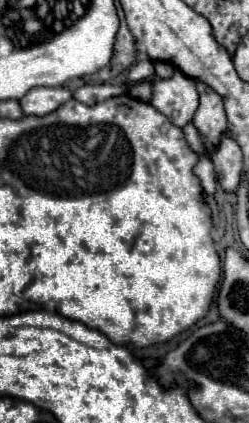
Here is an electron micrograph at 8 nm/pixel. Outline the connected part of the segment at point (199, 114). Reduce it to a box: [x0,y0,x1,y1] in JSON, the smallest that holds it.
[193,80,227,150]

